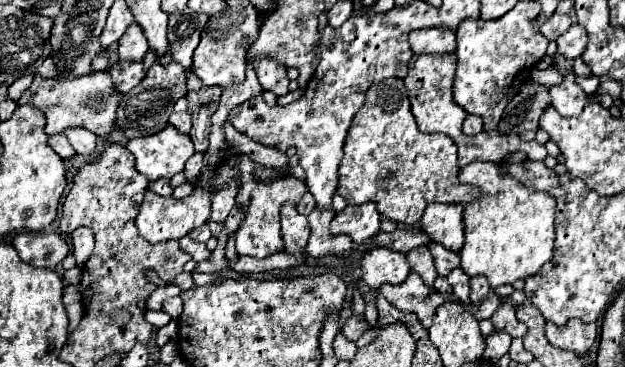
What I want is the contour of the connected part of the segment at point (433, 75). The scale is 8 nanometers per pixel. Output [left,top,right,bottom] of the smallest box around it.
[404,55,468,147]

